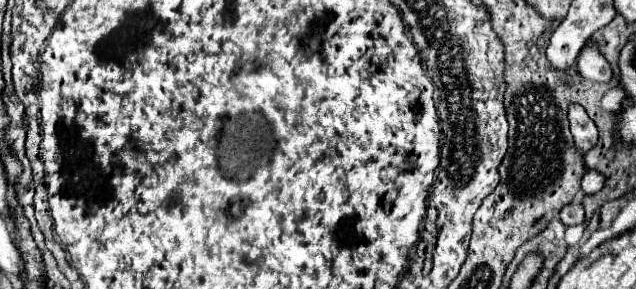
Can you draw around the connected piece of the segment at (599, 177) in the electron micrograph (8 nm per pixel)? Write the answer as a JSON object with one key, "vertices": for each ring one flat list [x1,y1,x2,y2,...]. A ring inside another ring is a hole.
{"vertices":[[588,169,582,177,582,191,584,193,596,193,604,187,604,175,596,173,594,169]]}

